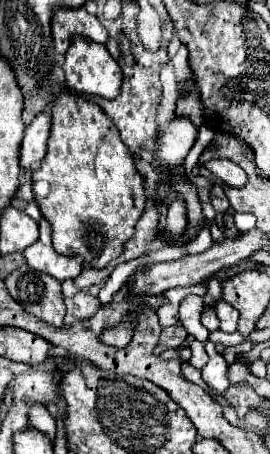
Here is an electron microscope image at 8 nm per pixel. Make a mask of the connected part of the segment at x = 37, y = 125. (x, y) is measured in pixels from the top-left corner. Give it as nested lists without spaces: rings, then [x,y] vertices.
[[[51,107],[39,113],[27,127],[25,137],[21,141],[21,167],[27,169],[45,157],[49,131],[51,131]]]

